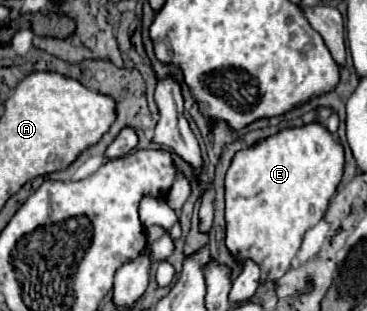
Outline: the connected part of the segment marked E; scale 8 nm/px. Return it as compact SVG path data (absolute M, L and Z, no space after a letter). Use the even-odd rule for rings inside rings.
M319 123L305 125L301 129L285 129L257 143L255 147L239 151L225 177L225 203L227 203L225 245L229 253L237 257L239 267L243 267L247 259L251 259L261 267L263 273L261 283L265 283L267 279L279 281L291 267L291 261L301 247L307 229L315 227L323 219L329 201L335 195L335 189L341 181L341 175L343 175L343 147Z

